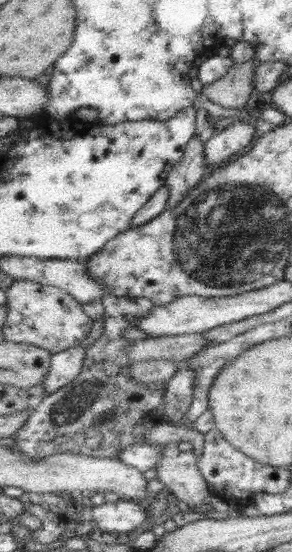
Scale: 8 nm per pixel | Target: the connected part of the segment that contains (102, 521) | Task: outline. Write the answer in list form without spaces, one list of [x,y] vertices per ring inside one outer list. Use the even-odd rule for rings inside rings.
[[[119,498],[113,503],[103,503],[91,507],[93,522],[107,533],[131,534],[146,524],[147,511],[141,501]]]

